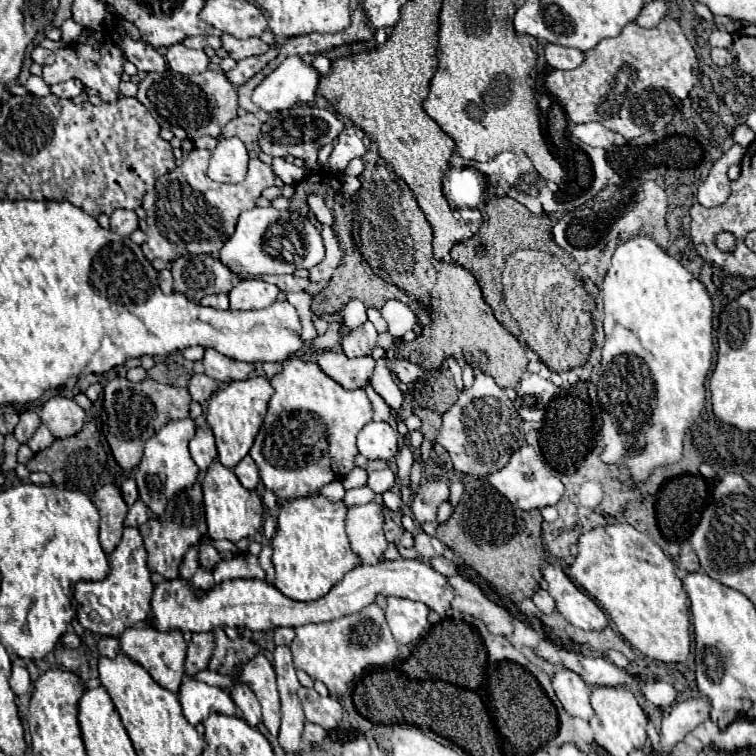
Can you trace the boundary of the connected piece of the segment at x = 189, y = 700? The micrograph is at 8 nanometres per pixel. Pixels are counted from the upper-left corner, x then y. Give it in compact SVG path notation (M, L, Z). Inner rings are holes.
M186 679L180 687L180 705L190 725L202 723L212 711L222 715L236 715L238 709L228 693L220 687L210 687L196 679Z

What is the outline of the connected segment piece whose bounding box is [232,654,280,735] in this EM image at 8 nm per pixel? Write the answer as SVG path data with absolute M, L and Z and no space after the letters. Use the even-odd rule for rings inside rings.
M257 654L242 667L242 673L232 681L232 687L238 683L246 683L254 691L256 699L262 705L266 729L272 735L278 735L280 699L278 699L278 689L276 689L276 673L270 661L264 655Z

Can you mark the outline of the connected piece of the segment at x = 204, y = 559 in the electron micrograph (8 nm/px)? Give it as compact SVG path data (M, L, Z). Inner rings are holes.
M204 539L202 549L200 549L200 565L206 569L214 569L218 563L220 563L218 551L210 545L210 539Z

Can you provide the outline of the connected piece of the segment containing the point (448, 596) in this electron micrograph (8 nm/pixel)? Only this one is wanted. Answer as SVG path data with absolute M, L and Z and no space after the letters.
M396 559L396 561L378 563L378 565L358 565L350 573L346 573L344 579L330 589L330 593L326 593L324 597L320 597L316 601L308 601L308 603L294 601L294 599L286 597L272 583L262 581L262 579L224 581L224 583L214 585L212 589L208 589L202 597L196 597L196 589L190 585L190 581L178 577L178 579L172 579L172 581L162 581L154 587L152 601L150 601L152 611L150 611L148 625L152 625L158 631L190 631L190 633L212 631L212 629L222 627L222 625L224 627L234 627L234 629L250 629L250 631L268 631L270 623L272 623L272 627L300 627L300 625L308 625L308 623L322 623L322 621L332 621L336 617L342 617L342 615L358 613L366 605L374 603L374 597L378 593L406 597L406 599L412 599L412 601L422 601L432 611L436 611L438 615L446 615L452 609L452 599L454 599L454 589L448 583L448 579L444 575L440 575L438 571L434 571L432 565L428 565L424 561L418 561L418 559Z

